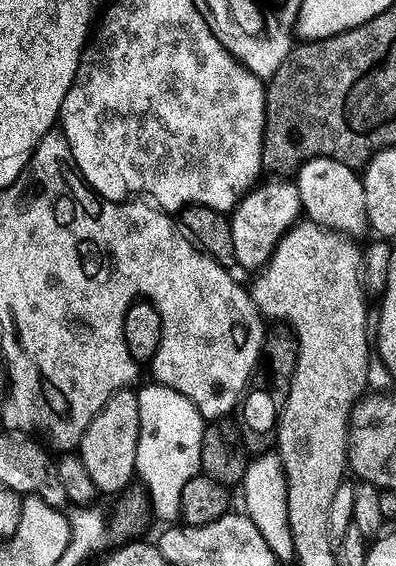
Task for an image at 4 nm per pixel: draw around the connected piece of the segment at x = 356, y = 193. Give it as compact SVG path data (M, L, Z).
M311 158L300 165L294 175L300 205L307 219L341 234L357 236L369 229L366 196L361 175L337 158Z

